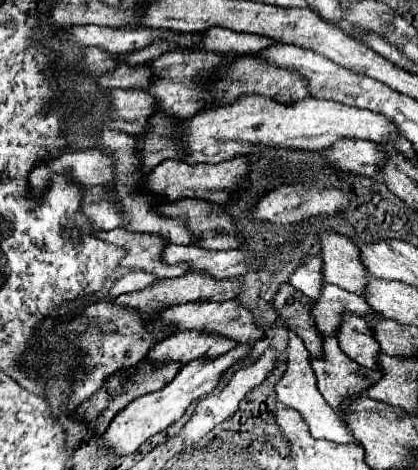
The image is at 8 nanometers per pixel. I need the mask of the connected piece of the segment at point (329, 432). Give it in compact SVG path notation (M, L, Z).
M289 330L289 342L287 342L287 352L285 352L285 372L281 374L281 378L275 384L275 392L277 392L277 402L281 402L287 408L295 408L301 418L307 422L309 432L313 438L325 438L331 442L355 442L355 438L351 438L349 430L345 430L345 426L341 424L339 414L325 402L325 398L319 394L317 386L315 386L315 376L311 374L311 366L309 366L309 352L303 346L301 338L297 334L293 334Z

